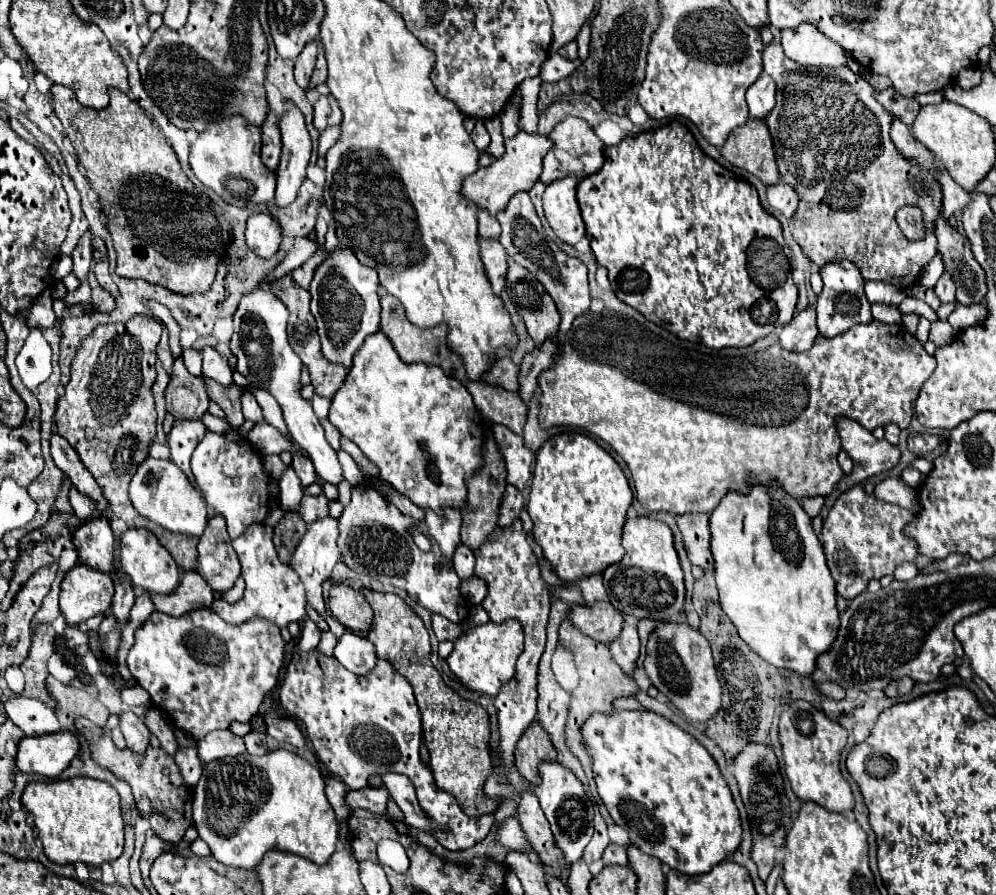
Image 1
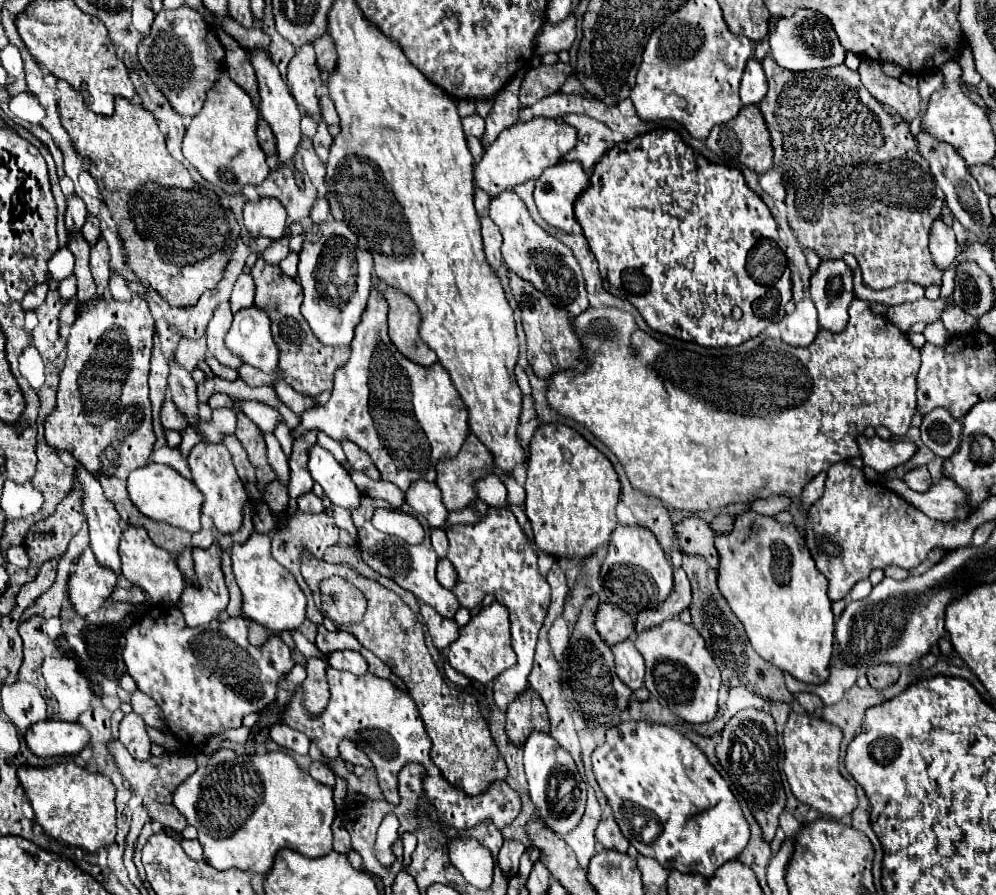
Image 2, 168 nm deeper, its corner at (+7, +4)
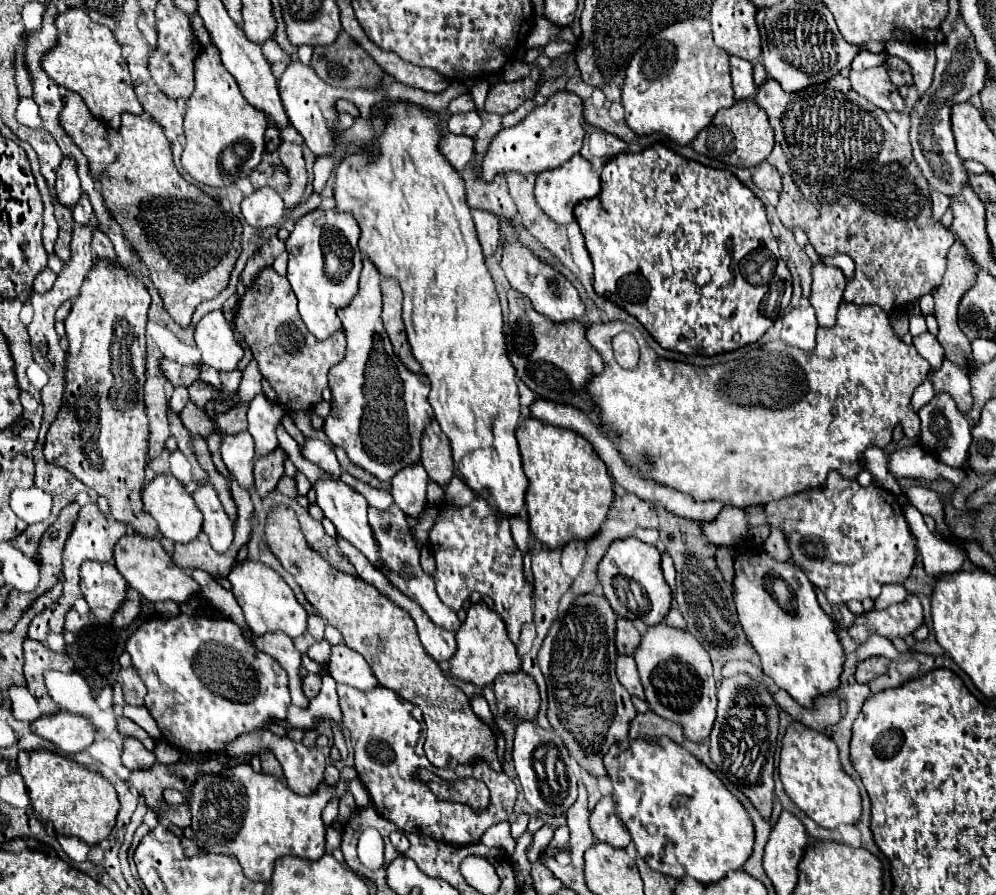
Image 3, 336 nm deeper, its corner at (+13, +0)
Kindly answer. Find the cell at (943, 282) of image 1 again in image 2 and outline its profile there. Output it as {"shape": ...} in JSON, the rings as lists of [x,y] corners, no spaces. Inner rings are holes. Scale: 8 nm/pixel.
{"shape":[[[940,218],[934,220],[932,230],[930,230],[930,254],[932,254],[936,268],[940,268],[940,272],[946,272],[958,254],[956,236],[954,236],[952,228],[944,226],[944,222]]]}

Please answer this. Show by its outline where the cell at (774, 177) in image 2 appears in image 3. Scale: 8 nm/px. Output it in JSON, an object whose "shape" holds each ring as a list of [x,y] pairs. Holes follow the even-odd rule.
{"shape":[[[766,160],[752,168],[752,180],[754,180],[754,184],[756,184],[758,188],[762,188],[762,190],[772,188],[772,190],[780,192],[780,188],[782,188],[782,182],[780,182],[780,174],[778,174],[778,170],[772,168]]]}

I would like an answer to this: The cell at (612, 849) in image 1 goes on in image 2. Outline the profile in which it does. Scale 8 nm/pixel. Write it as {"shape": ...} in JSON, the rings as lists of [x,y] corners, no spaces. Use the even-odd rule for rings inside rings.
{"shape":[[[610,814],[606,820],[600,820],[598,828],[596,828],[596,840],[606,848],[606,850],[616,850],[616,852],[628,852],[630,844],[624,838],[624,834],[620,832],[614,816]]]}

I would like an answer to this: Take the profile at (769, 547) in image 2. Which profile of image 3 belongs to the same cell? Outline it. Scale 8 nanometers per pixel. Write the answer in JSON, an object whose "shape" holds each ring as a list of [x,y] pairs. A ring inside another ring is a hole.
{"shape":[[[752,546],[752,550],[740,550],[734,568],[734,602],[738,618],[762,660],[762,672],[800,706],[814,708],[814,698],[838,690],[846,660],[834,622],[820,608],[814,586],[792,562],[772,560],[756,546]]]}

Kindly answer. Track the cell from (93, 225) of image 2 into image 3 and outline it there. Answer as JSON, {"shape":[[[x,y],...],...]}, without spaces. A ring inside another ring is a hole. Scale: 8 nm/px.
{"shape":[[[82,192],[80,200],[78,200],[76,206],[72,208],[72,212],[74,212],[74,220],[76,220],[76,222],[80,220],[82,224],[90,224],[90,220],[92,220],[92,204],[90,204],[86,192]]]}

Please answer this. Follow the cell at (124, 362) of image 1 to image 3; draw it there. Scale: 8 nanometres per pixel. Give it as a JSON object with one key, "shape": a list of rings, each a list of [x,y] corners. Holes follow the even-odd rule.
{"shape":[[[98,260],[94,262],[94,266],[90,268],[86,280],[80,286],[80,294],[74,300],[72,312],[66,318],[66,334],[70,340],[70,350],[68,350],[68,358],[66,358],[66,394],[64,394],[64,404],[54,420],[54,424],[50,426],[48,434],[46,434],[46,444],[44,444],[44,456],[50,464],[66,468],[68,472],[72,472],[80,482],[84,482],[88,488],[96,490],[98,496],[104,496],[110,504],[110,514],[118,520],[124,522],[128,526],[132,526],[138,534],[142,536],[150,536],[154,538],[158,532],[158,524],[156,520],[146,514],[142,510],[142,500],[140,500],[140,492],[142,492],[142,480],[144,480],[144,468],[146,468],[146,458],[148,458],[148,416],[146,416],[146,406],[144,406],[144,372],[146,372],[146,340],[144,340],[144,330],[146,330],[146,312],[150,306],[150,294],[146,290],[146,286],[128,272],[128,268],[124,268],[118,262],[108,262],[108,260]]]}

